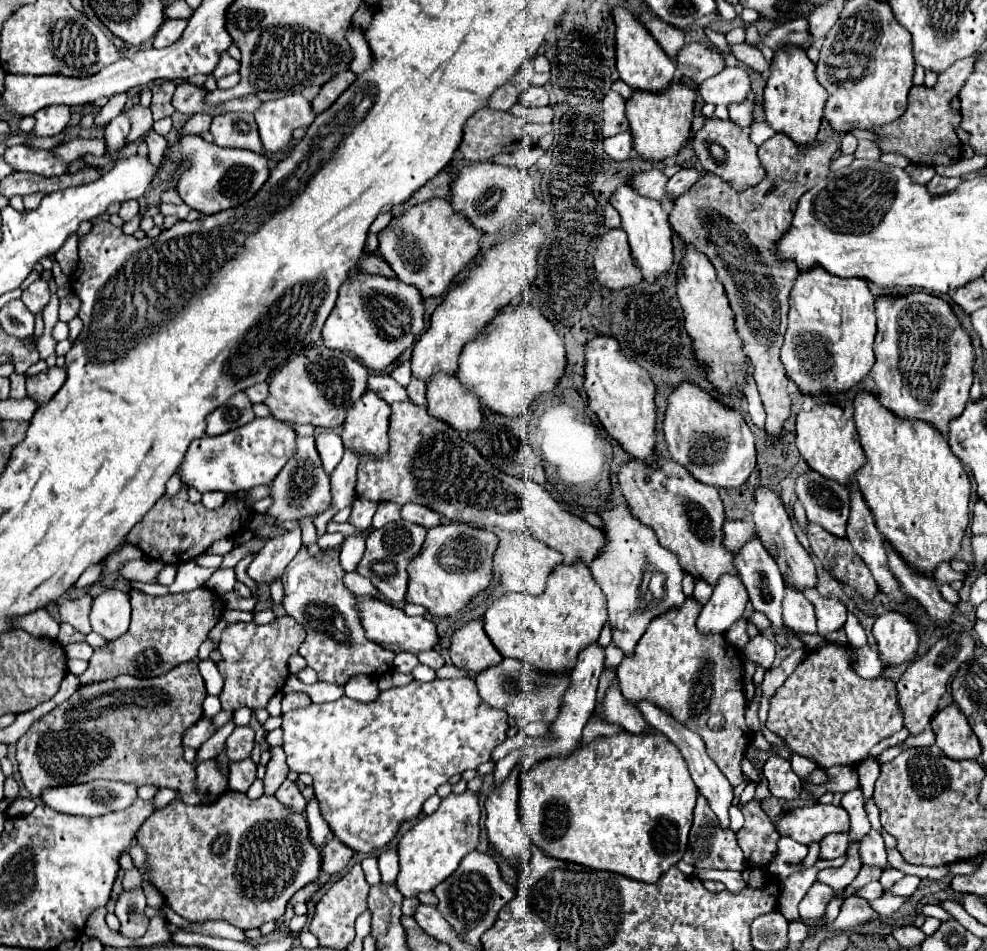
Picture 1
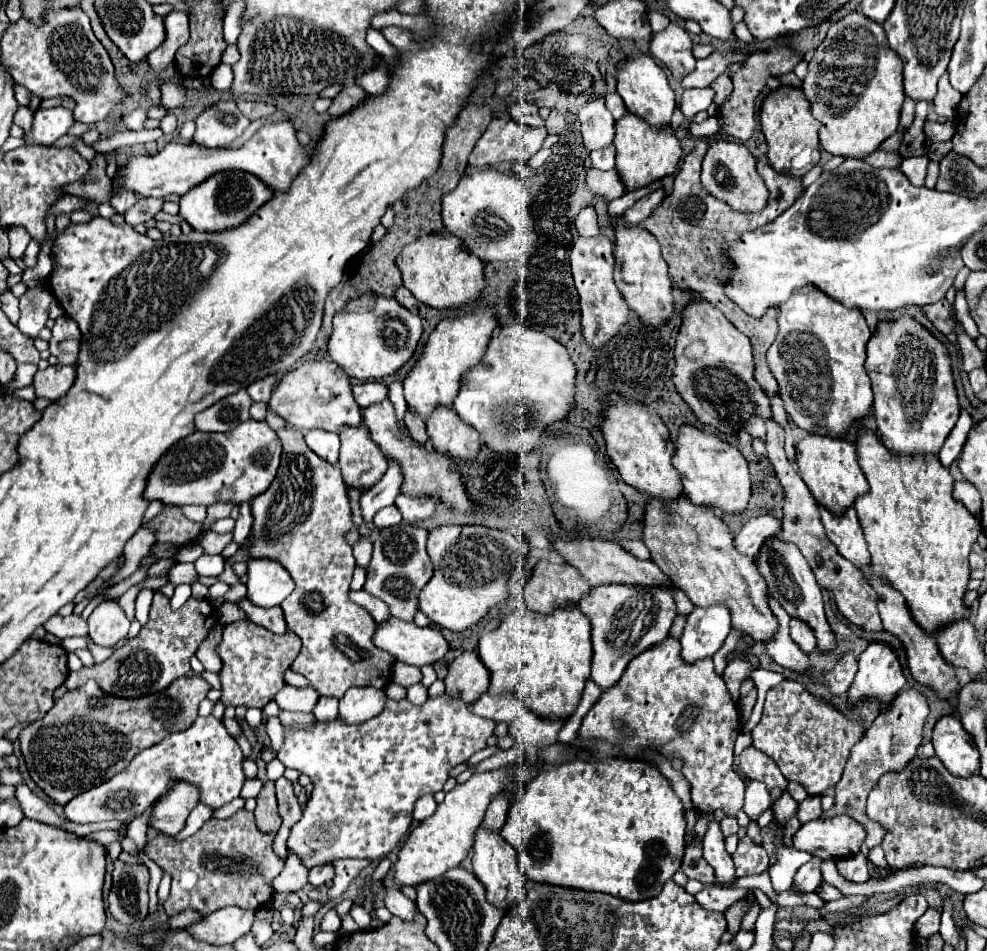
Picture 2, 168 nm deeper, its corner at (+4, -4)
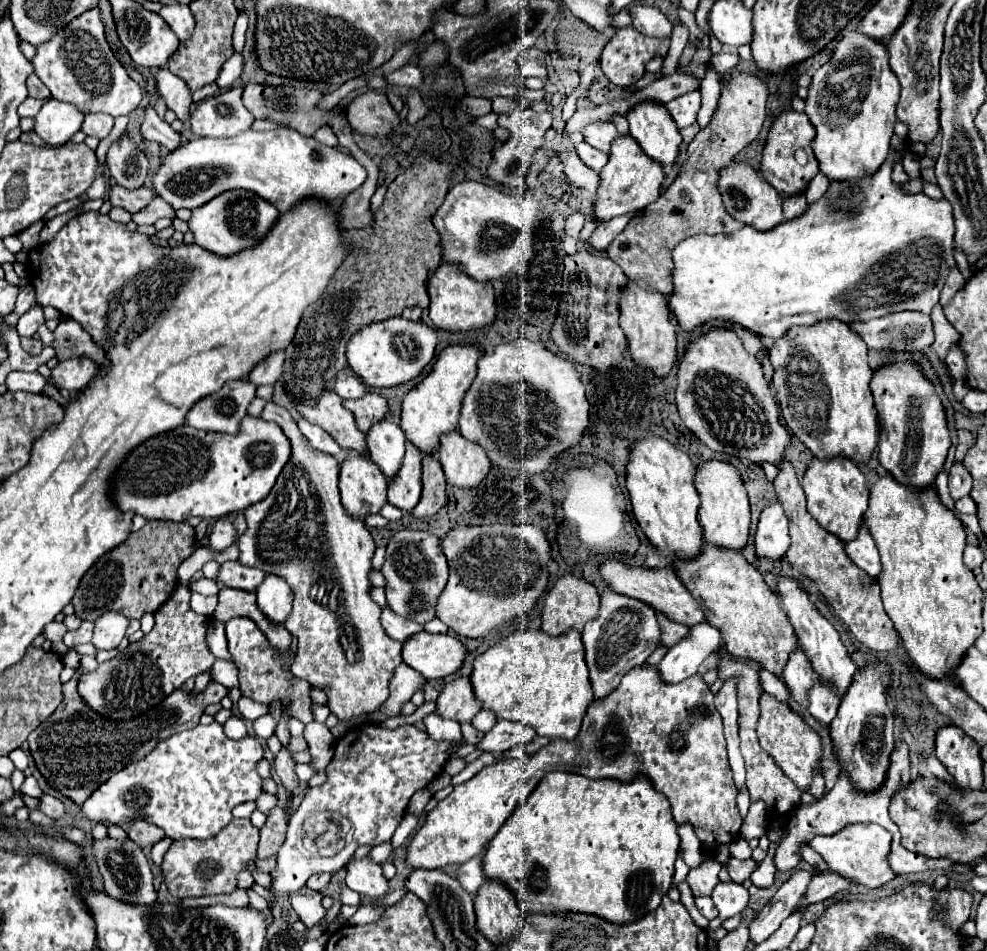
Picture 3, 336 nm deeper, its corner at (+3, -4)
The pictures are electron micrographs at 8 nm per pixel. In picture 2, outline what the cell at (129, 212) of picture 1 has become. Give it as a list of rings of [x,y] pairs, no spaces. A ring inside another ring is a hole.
[[[122,192],[122,194],[116,194],[116,198],[110,200],[112,208],[118,212],[118,214],[124,214],[128,208],[132,208],[136,202],[136,196],[134,194],[128,194],[128,192]]]

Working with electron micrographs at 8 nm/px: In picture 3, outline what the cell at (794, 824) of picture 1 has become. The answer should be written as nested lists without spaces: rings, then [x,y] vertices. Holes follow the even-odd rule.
[[[877,824],[845,826],[843,830],[839,830],[839,834],[813,838],[811,848],[823,856],[823,860],[833,872],[841,874],[845,880],[851,880],[853,884],[861,884],[867,888],[879,888],[895,878],[895,872],[891,870],[887,862],[889,848],[891,848],[891,834]]]

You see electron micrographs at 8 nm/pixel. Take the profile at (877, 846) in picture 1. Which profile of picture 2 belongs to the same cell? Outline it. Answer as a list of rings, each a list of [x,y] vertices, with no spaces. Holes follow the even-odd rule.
[[[858,852],[856,856],[852,858],[842,858],[836,862],[840,874],[844,874],[848,880],[854,880],[854,882],[866,882],[870,876],[868,876],[868,858]]]

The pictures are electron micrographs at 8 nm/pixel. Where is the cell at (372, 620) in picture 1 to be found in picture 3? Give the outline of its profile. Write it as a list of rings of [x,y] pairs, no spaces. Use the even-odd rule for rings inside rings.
[[[421,632],[403,646],[403,662],[425,680],[455,674],[467,656],[465,644],[451,634]]]

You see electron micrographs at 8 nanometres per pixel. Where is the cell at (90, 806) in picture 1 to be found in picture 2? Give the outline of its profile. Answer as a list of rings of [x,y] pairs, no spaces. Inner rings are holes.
[[[198,716],[188,730],[170,734],[168,738],[164,738],[164,742],[142,750],[134,756],[126,770],[106,780],[104,784],[72,798],[64,806],[64,818],[76,824],[90,824],[102,820],[130,822],[132,818],[140,816],[148,808],[148,804],[162,796],[166,792],[166,786],[174,778],[196,784],[200,788],[200,802],[216,810],[238,798],[240,788],[246,780],[242,772],[242,760],[244,754],[236,740],[224,730],[222,720],[216,720],[214,716]]]

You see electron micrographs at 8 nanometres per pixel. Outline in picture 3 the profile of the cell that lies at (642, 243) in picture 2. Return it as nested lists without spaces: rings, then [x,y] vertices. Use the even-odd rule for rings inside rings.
[[[631,284],[625,294],[621,296],[621,318],[619,324],[627,338],[627,352],[631,354],[633,362],[641,368],[653,372],[657,380],[663,380],[673,364],[677,362],[677,348],[675,348],[675,328],[669,320],[669,310],[665,308],[665,296],[657,290],[645,290]]]

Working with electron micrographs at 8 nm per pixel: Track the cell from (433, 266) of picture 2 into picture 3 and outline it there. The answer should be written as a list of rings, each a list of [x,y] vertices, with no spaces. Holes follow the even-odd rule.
[[[445,262],[439,264],[439,268],[433,272],[433,278],[429,278],[429,318],[431,322],[447,332],[479,332],[493,324],[495,320],[495,296],[493,286],[489,282],[473,282],[473,278],[465,278],[465,274],[457,274],[453,266],[445,266]]]

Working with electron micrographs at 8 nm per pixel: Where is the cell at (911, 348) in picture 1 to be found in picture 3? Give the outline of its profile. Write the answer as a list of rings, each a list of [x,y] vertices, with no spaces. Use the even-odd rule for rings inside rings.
[[[905,362],[879,368],[871,378],[871,392],[881,426],[879,464],[903,486],[933,486],[951,446],[945,410],[933,384],[921,374],[917,362]]]

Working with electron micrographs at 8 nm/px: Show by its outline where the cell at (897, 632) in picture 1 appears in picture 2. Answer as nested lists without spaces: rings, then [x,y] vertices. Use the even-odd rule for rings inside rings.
[[[870,642],[864,654],[858,656],[858,674],[848,690],[852,702],[878,696],[886,706],[906,684],[900,658],[886,642]]]

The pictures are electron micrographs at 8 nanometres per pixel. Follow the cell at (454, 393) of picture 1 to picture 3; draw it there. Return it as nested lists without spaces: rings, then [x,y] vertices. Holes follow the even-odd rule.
[[[457,430],[441,438],[437,460],[441,462],[447,482],[457,488],[477,488],[491,470],[485,450],[461,438]]]

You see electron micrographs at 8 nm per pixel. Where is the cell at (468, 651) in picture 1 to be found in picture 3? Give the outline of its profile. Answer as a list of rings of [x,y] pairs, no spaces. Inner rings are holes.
[[[457,678],[449,682],[445,690],[439,694],[435,714],[463,724],[463,722],[471,722],[479,710],[481,704],[473,696],[469,678]]]

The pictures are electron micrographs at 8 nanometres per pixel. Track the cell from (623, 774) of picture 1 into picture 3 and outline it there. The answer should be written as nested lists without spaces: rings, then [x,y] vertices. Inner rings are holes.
[[[549,772],[487,844],[483,876],[513,890],[523,916],[579,912],[623,926],[655,910],[667,894],[679,850],[677,828],[667,798],[643,776],[627,784],[591,780],[573,772]]]

